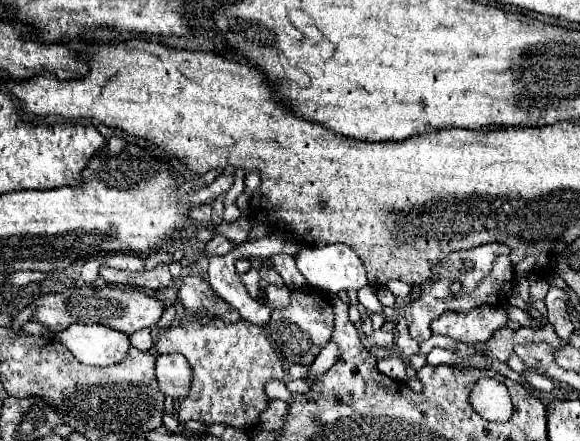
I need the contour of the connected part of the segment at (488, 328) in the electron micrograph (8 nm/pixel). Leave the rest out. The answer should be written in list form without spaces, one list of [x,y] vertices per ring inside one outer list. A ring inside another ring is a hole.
[[[480,306],[470,312],[444,312],[432,322],[434,334],[446,334],[466,344],[486,342],[496,330],[508,324],[508,314],[504,308]]]

